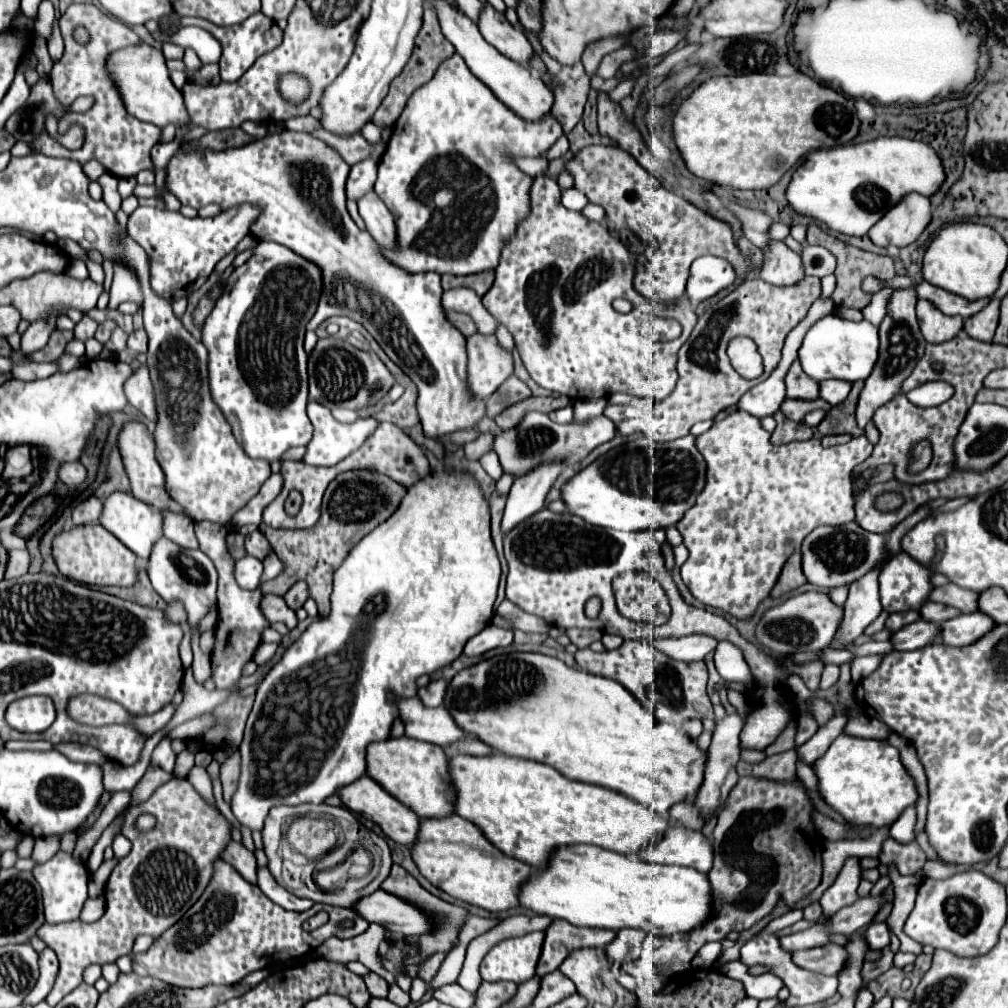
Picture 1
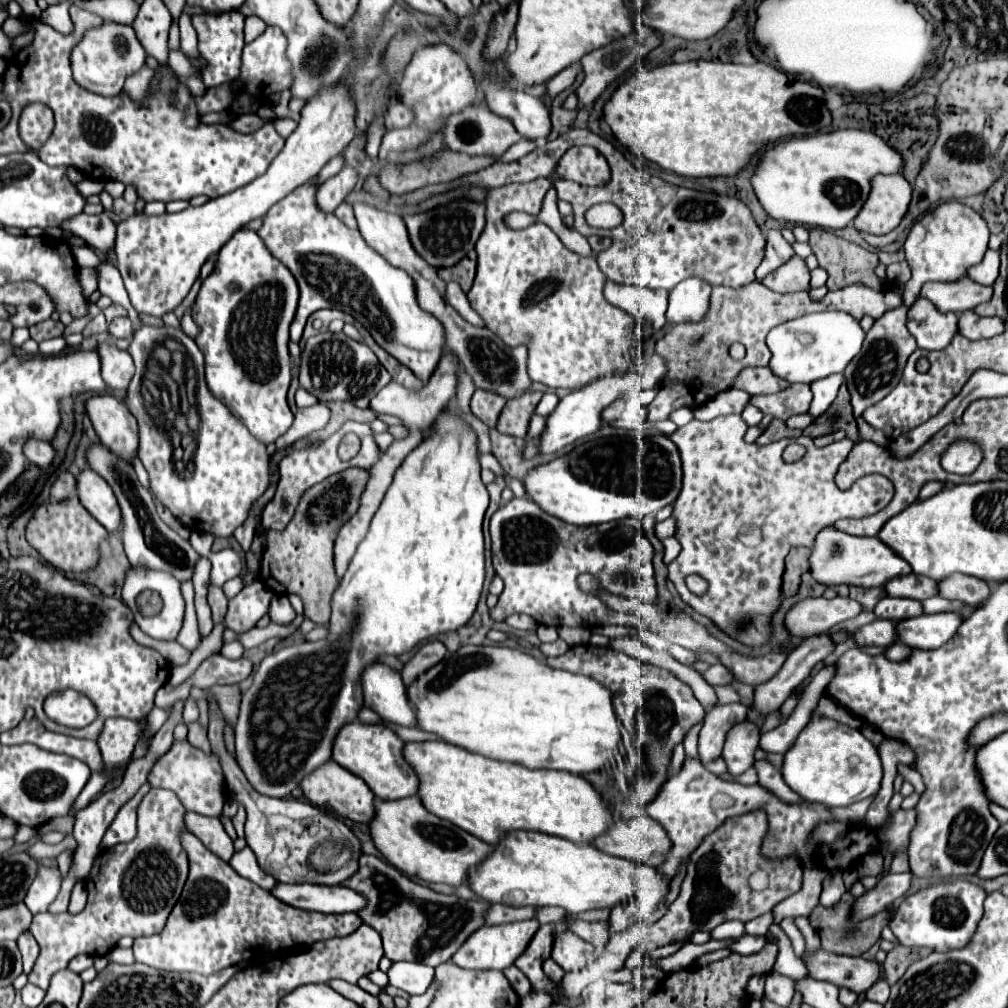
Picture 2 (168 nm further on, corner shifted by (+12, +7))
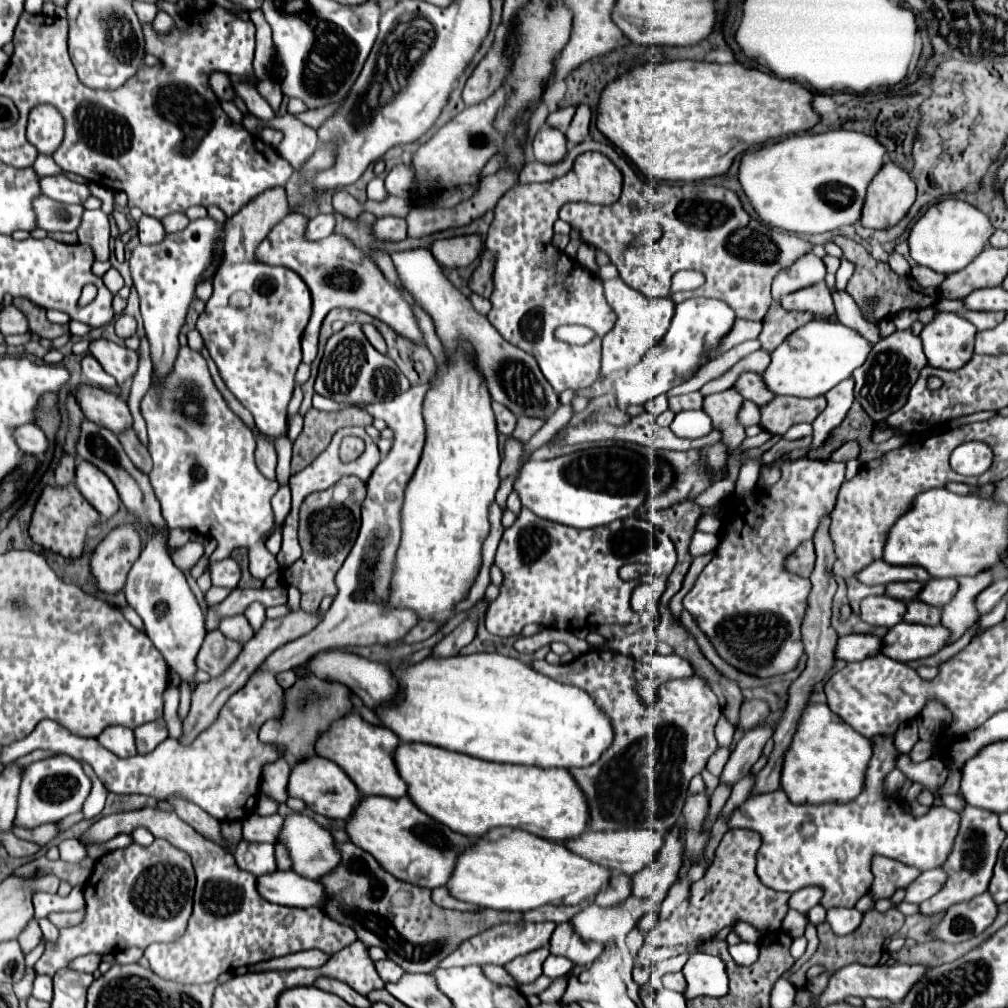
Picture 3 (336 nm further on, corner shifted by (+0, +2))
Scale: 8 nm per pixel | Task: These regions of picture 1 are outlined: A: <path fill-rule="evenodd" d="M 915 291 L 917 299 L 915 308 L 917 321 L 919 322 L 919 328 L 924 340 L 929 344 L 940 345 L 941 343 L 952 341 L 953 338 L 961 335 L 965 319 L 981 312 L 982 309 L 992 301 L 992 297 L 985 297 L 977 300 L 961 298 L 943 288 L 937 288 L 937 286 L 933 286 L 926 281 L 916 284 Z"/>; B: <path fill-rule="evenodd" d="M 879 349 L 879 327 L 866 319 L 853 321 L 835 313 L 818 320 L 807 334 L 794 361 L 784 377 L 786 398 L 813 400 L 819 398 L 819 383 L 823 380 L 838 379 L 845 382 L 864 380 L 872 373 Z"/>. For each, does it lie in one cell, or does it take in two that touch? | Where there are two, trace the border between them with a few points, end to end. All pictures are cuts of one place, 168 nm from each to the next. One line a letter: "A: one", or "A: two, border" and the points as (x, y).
A: two, border (917, 299), (927, 299), (944, 313), (960, 315), (964, 319)
B: two, border (798, 360), (801, 369), (818, 383)

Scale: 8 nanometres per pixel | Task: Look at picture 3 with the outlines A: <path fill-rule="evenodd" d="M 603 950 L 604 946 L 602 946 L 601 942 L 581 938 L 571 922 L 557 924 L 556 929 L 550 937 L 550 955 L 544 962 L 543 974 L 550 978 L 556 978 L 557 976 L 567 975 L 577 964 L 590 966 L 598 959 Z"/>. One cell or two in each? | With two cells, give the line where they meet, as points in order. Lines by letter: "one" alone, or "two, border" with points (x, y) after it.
A: two, border (550, 955), (564, 955), (574, 965)

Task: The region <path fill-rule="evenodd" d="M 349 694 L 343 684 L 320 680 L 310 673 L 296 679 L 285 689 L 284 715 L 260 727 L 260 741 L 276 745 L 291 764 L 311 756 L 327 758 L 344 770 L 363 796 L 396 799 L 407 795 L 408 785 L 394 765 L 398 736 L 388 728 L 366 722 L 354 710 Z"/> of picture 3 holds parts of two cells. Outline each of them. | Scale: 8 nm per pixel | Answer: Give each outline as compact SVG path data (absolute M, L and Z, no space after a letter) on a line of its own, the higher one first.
M310 673L296 679L291 688L285 689L284 715L280 720L268 720L260 727L260 741L276 745L291 764L315 756L315 742L321 733L327 731L331 722L354 710L349 694L343 684L320 680Z
M353 710L331 722L327 731L321 733L315 742L315 756L327 758L340 766L361 795L396 799L407 795L408 790L407 783L400 778L394 765L394 752L399 743L398 736L392 730L366 722Z

